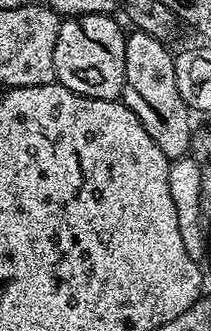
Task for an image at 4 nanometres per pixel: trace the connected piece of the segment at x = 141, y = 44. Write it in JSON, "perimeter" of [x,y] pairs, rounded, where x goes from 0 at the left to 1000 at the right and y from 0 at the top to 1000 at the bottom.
{"perimeter":[[[630,91],[592,115],[597,184],[588,187],[583,311],[673,366],[673,390],[711,402],[730,438],[768,450],[801,486],[863,480],[896,465],[910,444],[910,360],[863,281],[825,245],[825,166],[768,127],[711,100]]]}

